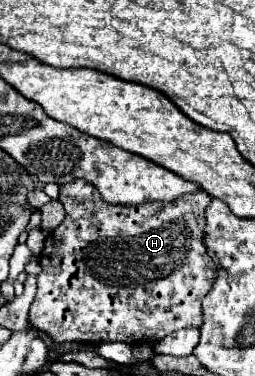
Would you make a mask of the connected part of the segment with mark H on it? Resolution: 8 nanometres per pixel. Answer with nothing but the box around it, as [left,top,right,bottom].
[30,181,218,343]

